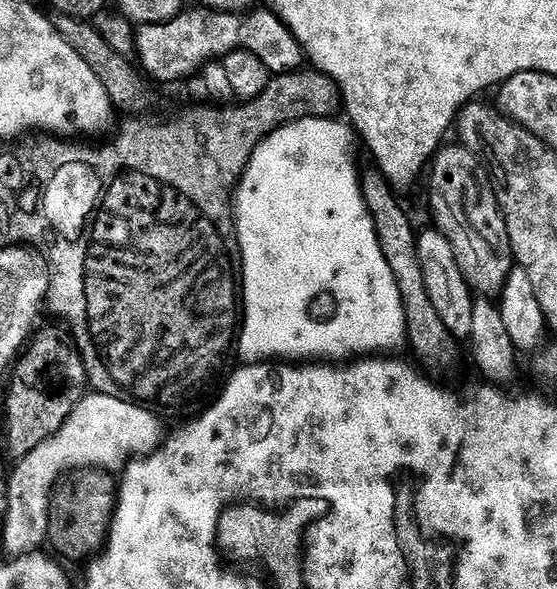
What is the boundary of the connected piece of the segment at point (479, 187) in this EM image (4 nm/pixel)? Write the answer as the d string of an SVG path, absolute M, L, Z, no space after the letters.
M446 144L434 155L429 178L433 221L447 233L464 279L481 295L499 295L513 270L514 261L508 227L498 206L491 173L475 152L461 144Z

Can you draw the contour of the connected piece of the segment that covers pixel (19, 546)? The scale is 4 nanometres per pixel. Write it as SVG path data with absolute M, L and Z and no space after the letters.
M88 394L76 409L73 410L67 423L62 426L52 439L38 446L31 454L15 465L12 477L6 481L8 490L8 509L3 512L4 548L9 557L24 558L35 548L45 547L48 538L48 508L56 481L66 472L77 468L102 468L116 474L133 458L143 458L149 452L156 451L162 443L160 436L161 417L157 413L140 408L137 404L122 402L118 398L110 398L99 394Z

